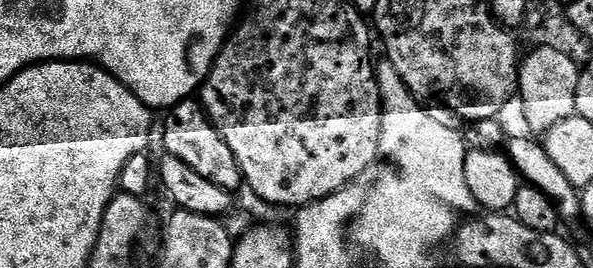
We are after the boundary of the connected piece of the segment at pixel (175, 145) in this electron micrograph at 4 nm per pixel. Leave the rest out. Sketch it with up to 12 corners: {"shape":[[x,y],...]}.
{"shape":[[195,98],[167,108],[164,151],[218,189],[244,174]]}

